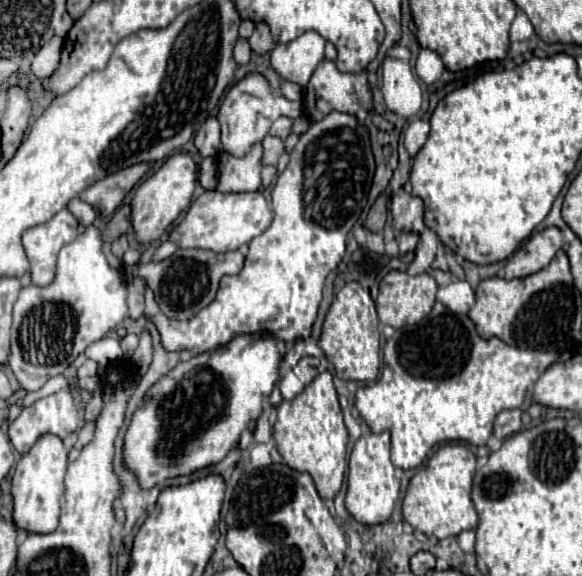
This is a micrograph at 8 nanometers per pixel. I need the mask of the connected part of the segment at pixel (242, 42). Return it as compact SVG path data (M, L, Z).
M238 39L236 41L236 47L234 47L234 59L236 59L236 63L238 65L244 65L244 63L248 63L250 61L250 45L248 45L248 41L246 39Z

